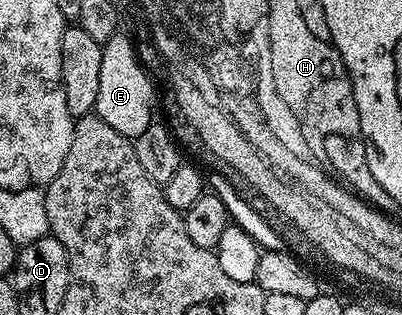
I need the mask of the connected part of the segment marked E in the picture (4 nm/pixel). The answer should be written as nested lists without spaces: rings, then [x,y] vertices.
[[[116,34],[109,38],[101,54],[101,82],[97,89],[94,115],[101,117],[122,136],[134,138],[145,134],[145,130],[156,119],[154,87],[156,85],[140,60],[132,37]]]

